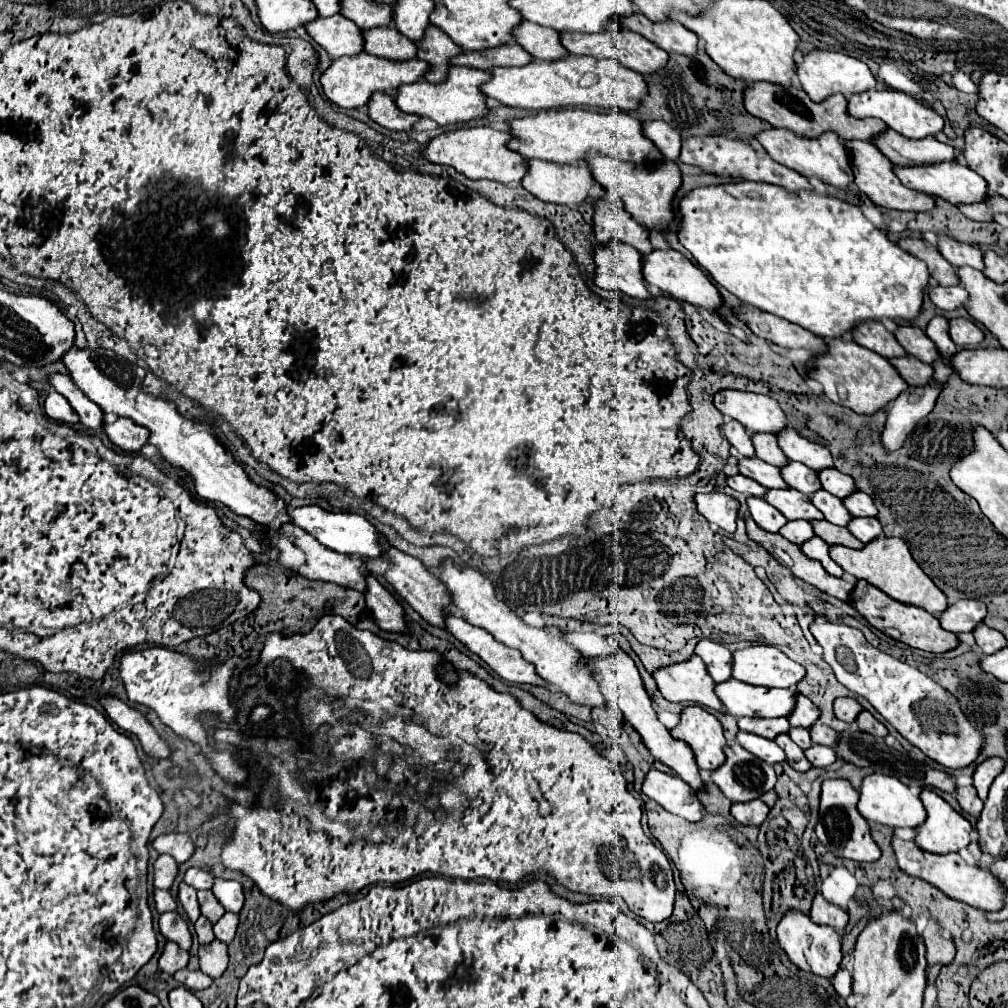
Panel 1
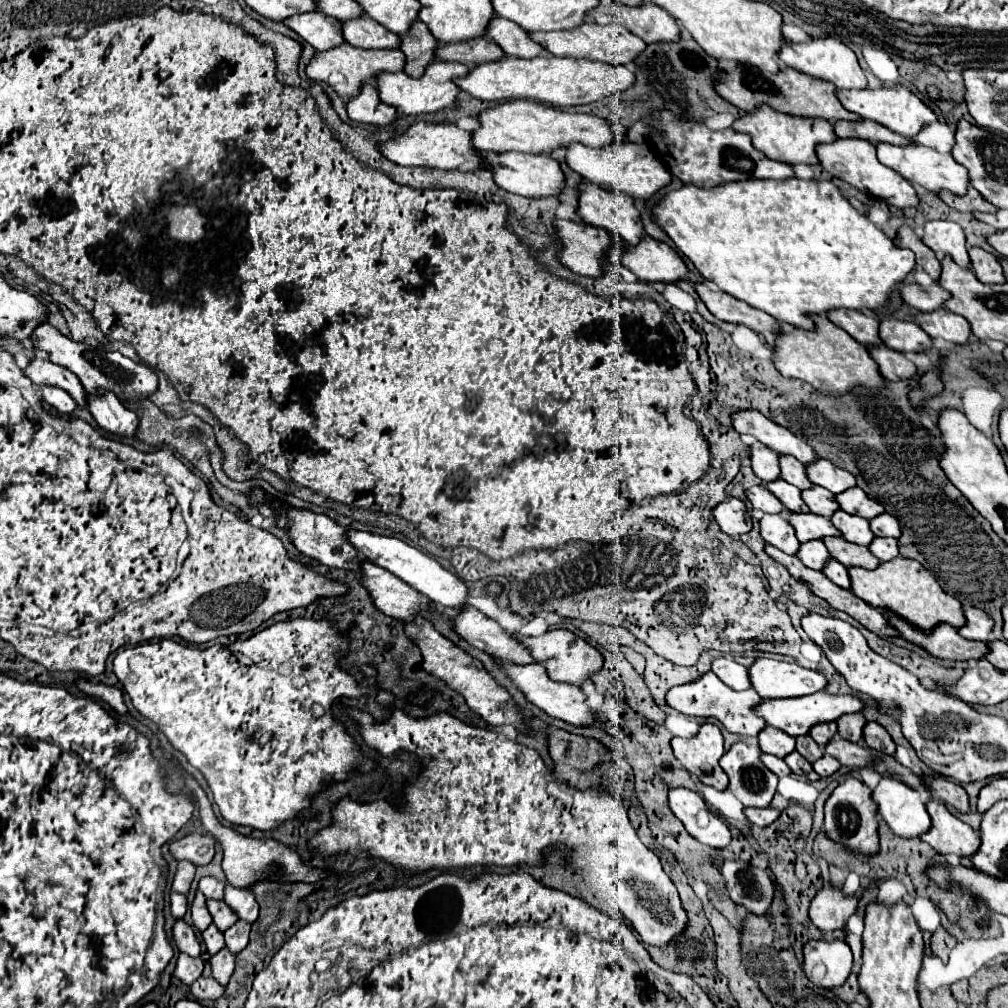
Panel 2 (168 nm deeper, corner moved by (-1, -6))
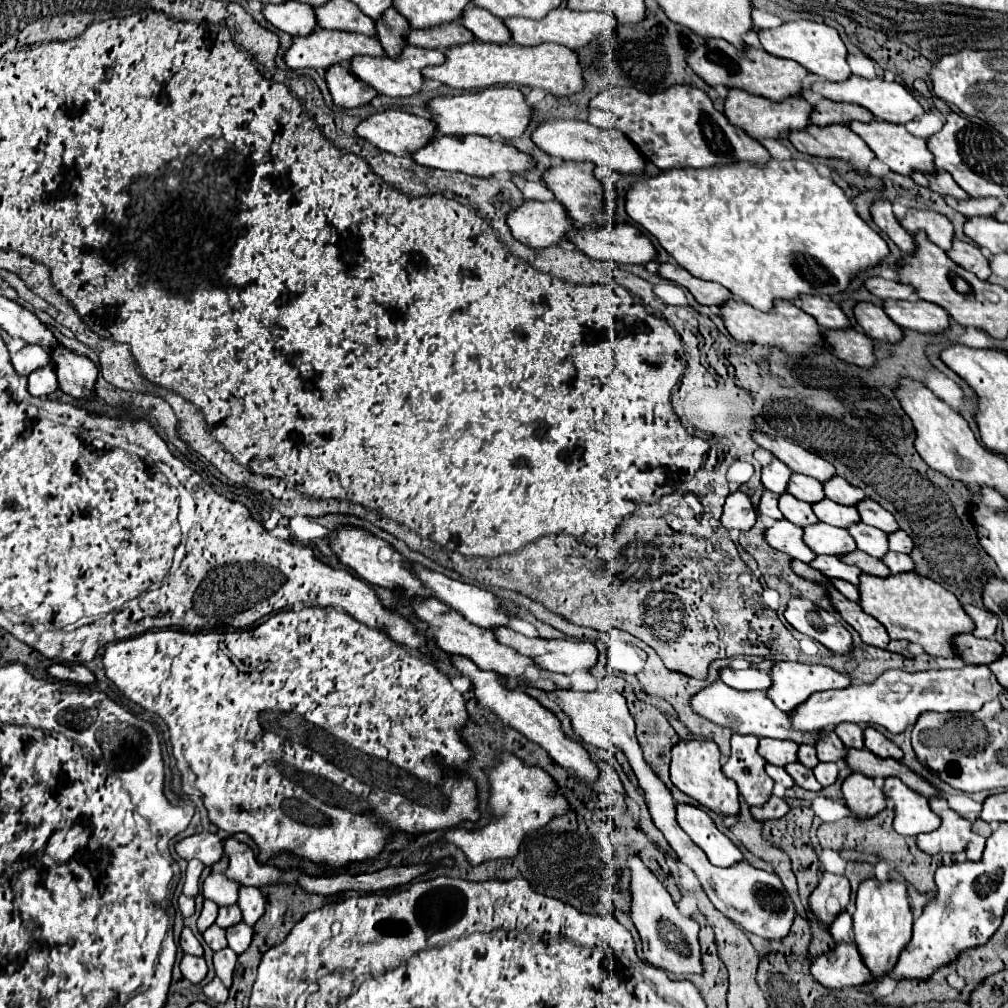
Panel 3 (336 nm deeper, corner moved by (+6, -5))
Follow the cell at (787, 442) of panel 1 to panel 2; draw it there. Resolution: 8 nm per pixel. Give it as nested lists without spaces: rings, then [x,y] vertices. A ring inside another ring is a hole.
[[[814,459],[812,463],[808,463],[806,465],[806,475],[808,475],[808,479],[814,485],[826,487],[834,495],[840,493],[840,491],[846,491],[848,487],[854,487],[856,485],[854,475],[850,475],[848,471],[836,467],[828,459]]]

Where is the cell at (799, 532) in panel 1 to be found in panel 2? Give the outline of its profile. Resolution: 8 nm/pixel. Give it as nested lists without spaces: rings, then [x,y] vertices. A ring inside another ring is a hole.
[[[812,539],[812,541],[800,543],[800,547],[798,547],[798,551],[796,551],[796,557],[798,557],[806,567],[822,569],[822,563],[830,557],[830,553],[826,551],[826,545],[824,545],[820,539]]]

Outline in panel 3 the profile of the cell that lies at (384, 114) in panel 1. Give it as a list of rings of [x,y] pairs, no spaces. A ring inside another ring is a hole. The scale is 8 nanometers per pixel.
[[[333,64],[325,70],[325,82],[333,96],[333,102],[343,108],[357,108],[361,104],[369,104],[375,96],[375,90],[371,90],[369,84],[361,82],[349,66]]]

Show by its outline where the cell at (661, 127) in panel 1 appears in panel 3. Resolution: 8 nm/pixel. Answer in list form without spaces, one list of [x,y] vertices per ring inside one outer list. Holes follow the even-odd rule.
[[[729,88],[727,98],[725,98],[725,116],[729,118],[731,124],[743,128],[749,136],[753,138],[779,138],[785,136],[789,130],[801,130],[809,124],[809,114],[811,114],[811,104],[803,96],[791,96],[785,98],[783,102],[773,102],[763,96],[749,94],[739,88]]]

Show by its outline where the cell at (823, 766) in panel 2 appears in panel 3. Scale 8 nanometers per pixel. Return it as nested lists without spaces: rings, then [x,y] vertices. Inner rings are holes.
[[[819,762],[819,764],[813,768],[813,772],[815,772],[815,778],[817,778],[823,786],[831,786],[831,784],[835,784],[835,780],[837,780],[839,768],[837,768],[837,764]]]

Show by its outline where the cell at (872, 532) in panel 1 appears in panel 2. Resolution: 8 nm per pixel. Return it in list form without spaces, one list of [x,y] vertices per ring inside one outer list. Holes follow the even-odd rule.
[[[874,537],[872,543],[868,545],[868,549],[870,549],[870,553],[872,553],[874,557],[878,557],[880,561],[894,559],[894,557],[900,555],[894,537]]]

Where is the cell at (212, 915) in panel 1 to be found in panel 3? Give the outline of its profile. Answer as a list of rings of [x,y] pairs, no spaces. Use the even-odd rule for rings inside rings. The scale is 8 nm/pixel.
[[[223,906],[223,908],[219,908],[219,916],[217,916],[217,926],[221,926],[221,928],[231,928],[231,926],[235,926],[235,924],[239,924],[241,922],[241,910],[239,910],[239,906]]]

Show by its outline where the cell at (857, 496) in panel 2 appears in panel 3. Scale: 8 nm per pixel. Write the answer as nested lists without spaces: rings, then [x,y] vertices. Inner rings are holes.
[[[867,498],[867,502],[861,502],[857,506],[859,514],[861,514],[861,522],[863,524],[869,524],[869,526],[875,526],[887,534],[891,532],[897,532],[899,530],[899,524],[895,522],[895,516],[891,512],[887,512],[883,506],[879,506],[875,500]]]

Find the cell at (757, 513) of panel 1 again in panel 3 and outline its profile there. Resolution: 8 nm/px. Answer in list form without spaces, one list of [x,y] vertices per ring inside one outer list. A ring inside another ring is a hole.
[[[777,520],[771,528],[767,528],[765,538],[767,538],[769,546],[789,554],[795,560],[809,564],[811,558],[815,558],[815,552],[811,552],[811,548],[803,542],[803,528],[791,524],[787,520]]]

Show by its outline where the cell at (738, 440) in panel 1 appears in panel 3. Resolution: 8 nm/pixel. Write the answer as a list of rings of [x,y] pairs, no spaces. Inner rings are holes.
[[[773,460],[769,466],[763,468],[763,486],[775,494],[783,494],[787,490],[787,482],[791,478],[791,470],[779,462],[779,460]]]

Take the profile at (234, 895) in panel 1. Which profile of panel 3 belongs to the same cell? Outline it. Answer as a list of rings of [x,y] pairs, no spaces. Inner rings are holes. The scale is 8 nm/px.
[[[243,886],[239,890],[239,902],[237,904],[243,912],[243,922],[249,926],[255,926],[255,922],[265,912],[265,898],[263,898],[261,890],[255,886]]]

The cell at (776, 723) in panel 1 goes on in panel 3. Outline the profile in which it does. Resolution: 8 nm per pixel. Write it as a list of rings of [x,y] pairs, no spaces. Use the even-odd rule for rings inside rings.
[[[763,738],[759,742],[759,754],[773,766],[787,766],[791,762],[797,762],[797,752],[799,746],[795,746],[793,742],[769,740],[769,738]]]

